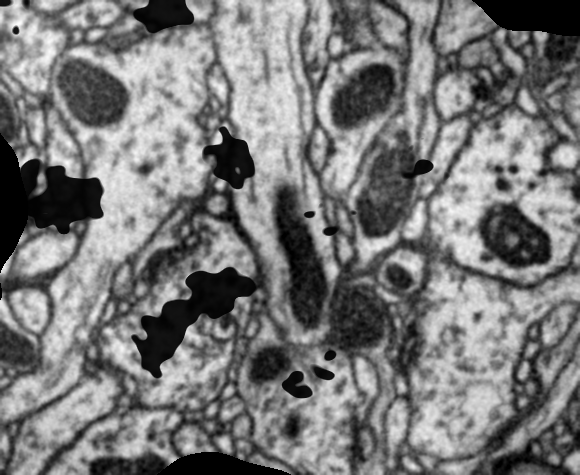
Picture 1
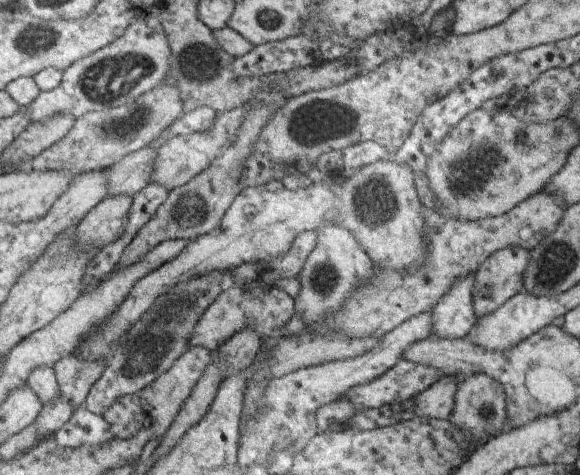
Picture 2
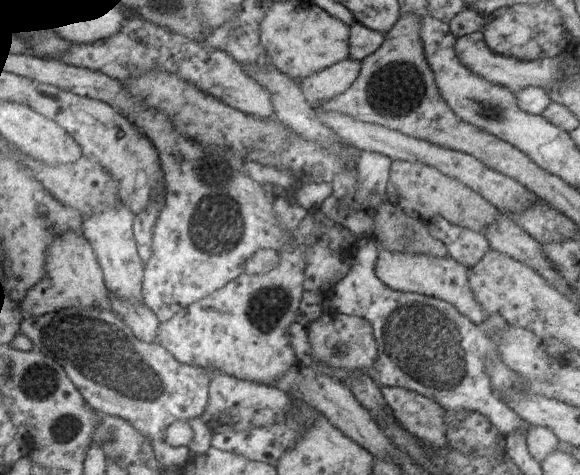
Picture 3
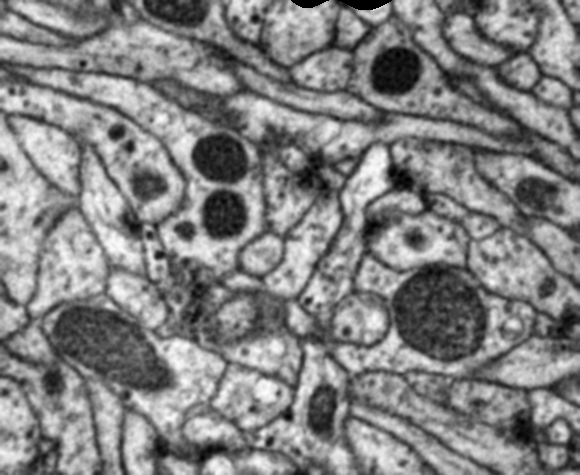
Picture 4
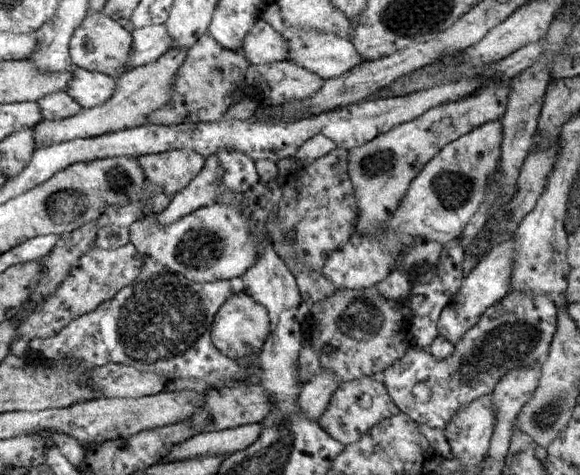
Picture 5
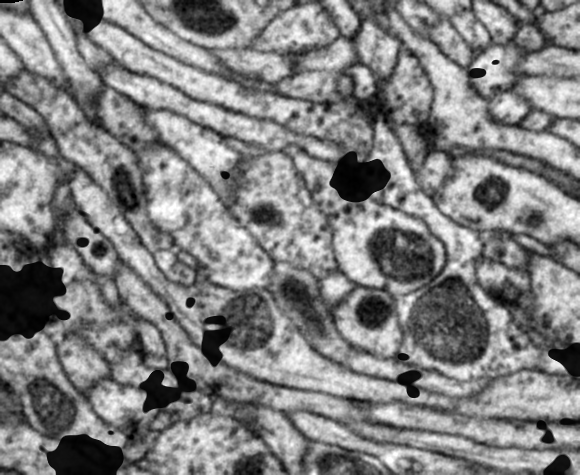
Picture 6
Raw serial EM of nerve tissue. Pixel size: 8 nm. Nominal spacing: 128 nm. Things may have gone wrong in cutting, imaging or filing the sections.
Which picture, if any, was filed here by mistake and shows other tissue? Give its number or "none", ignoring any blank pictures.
1

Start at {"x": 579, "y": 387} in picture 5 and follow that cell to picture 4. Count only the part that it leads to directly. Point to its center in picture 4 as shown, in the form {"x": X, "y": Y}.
{"x": 31, "y": 345}

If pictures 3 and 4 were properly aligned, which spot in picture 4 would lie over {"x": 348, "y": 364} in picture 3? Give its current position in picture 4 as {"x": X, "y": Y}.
{"x": 364, "y": 347}

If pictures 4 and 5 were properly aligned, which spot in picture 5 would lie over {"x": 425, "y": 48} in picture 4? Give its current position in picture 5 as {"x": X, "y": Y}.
{"x": 173, "y": 60}

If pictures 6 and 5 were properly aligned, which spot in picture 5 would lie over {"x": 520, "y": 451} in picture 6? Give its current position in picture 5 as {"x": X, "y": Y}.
{"x": 81, "y": 437}

